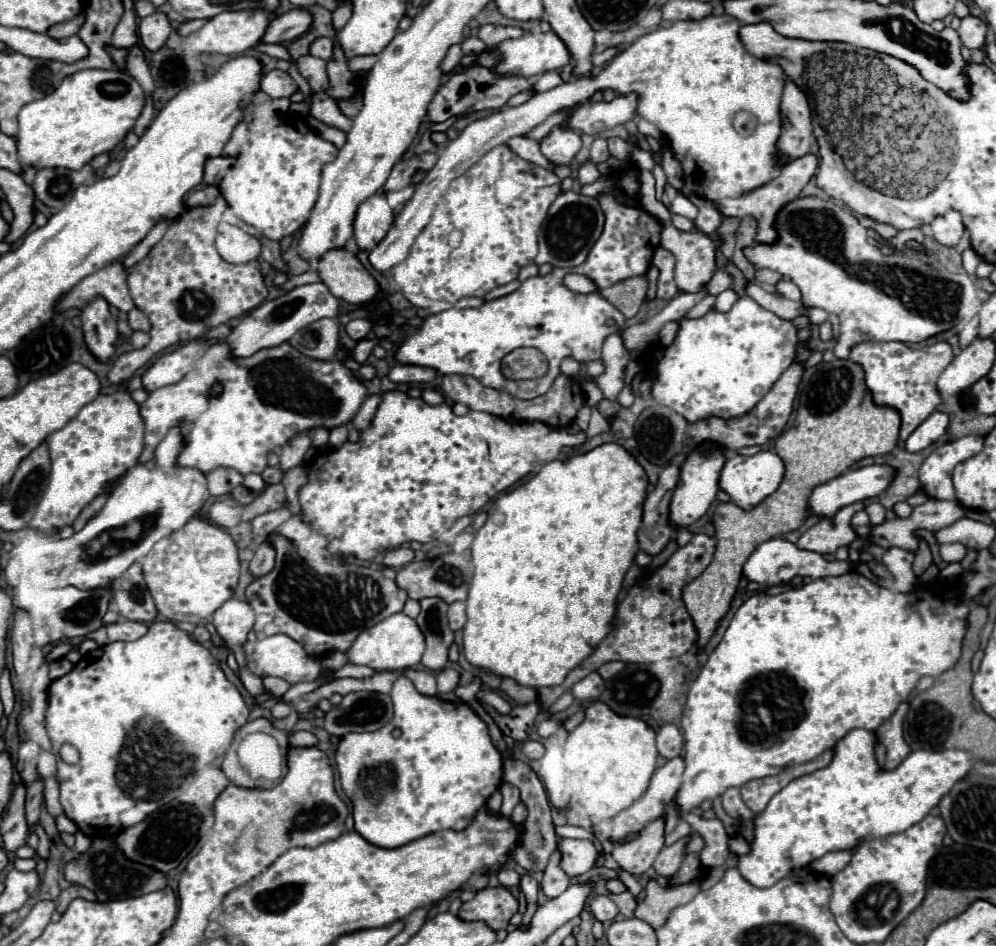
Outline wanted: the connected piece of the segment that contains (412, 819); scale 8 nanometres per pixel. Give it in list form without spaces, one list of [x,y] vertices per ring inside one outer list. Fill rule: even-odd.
[[[399,676],[397,682],[395,682],[395,688],[391,690],[391,698],[395,702],[395,716],[393,720],[375,730],[375,732],[361,732],[361,734],[345,734],[337,746],[337,752],[335,752],[335,762],[337,762],[337,770],[339,770],[339,776],[341,776],[341,786],[345,790],[345,794],[351,794],[351,802],[353,802],[353,820],[355,820],[355,832],[359,832],[367,842],[371,842],[373,846],[379,846],[379,848],[399,848],[407,842],[413,842],[417,838],[423,838],[427,834],[433,834],[433,832],[439,832],[439,830],[465,830],[471,820],[475,818],[475,814],[487,804],[489,796],[501,786],[503,782],[503,756],[501,752],[495,748],[495,744],[491,742],[491,736],[489,736],[489,730],[487,730],[487,724],[475,714],[475,710],[465,704],[465,702],[443,702],[441,698],[437,696],[423,696],[415,690],[413,682],[405,676]],[[393,728],[399,728],[401,730],[401,736],[399,738],[393,738]]]

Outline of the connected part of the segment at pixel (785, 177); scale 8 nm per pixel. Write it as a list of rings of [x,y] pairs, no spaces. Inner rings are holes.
[[[805,154],[803,158],[791,160],[783,168],[783,172],[775,180],[767,182],[765,186],[761,186],[761,188],[757,188],[757,190],[753,190],[749,194],[743,194],[739,198],[727,198],[727,200],[723,200],[721,206],[719,206],[719,210],[721,212],[747,212],[749,216],[755,216],[757,222],[759,222],[759,230],[757,230],[757,238],[755,240],[771,244],[771,242],[777,240],[777,232],[773,228],[773,222],[775,222],[775,216],[777,216],[779,208],[785,206],[787,202],[791,202],[793,198],[797,198],[799,192],[803,190],[803,186],[815,176],[815,172],[817,172],[817,156],[815,154]]]

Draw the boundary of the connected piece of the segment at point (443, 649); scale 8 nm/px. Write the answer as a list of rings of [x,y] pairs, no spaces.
[[[423,598],[419,600],[421,612],[417,616],[417,624],[427,640],[427,650],[423,654],[421,664],[427,670],[443,670],[447,664],[447,652],[453,642],[453,632],[447,624],[447,608],[449,604],[441,598]]]

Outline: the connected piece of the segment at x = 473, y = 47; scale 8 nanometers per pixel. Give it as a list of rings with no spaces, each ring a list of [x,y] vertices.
[[[469,36],[461,42],[461,48],[463,48],[463,54],[479,54],[487,48],[487,44],[483,40],[479,40],[477,36]]]

